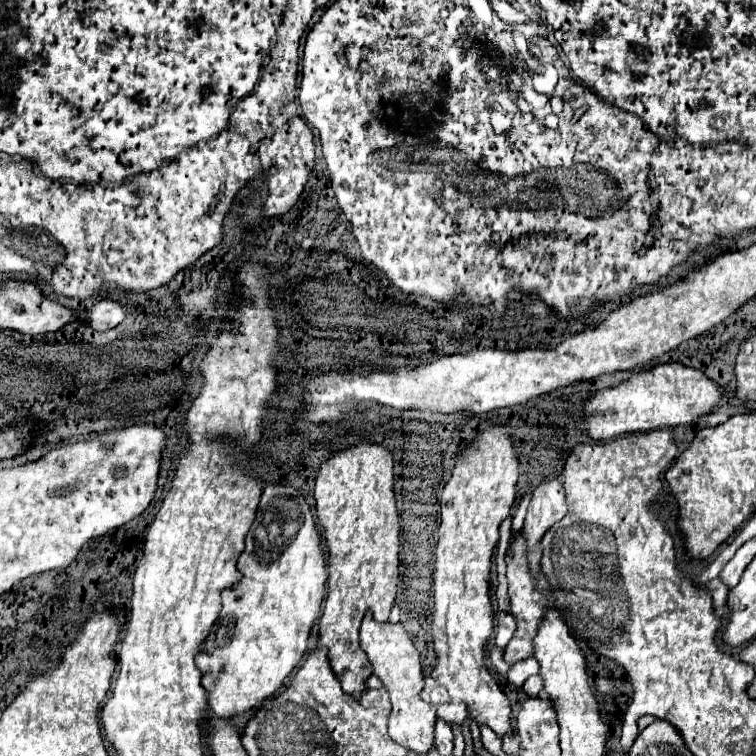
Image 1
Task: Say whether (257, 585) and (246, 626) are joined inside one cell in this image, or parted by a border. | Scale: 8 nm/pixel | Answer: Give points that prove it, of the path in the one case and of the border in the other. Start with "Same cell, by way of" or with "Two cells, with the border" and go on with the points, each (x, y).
Same cell, by way of (249, 620)

